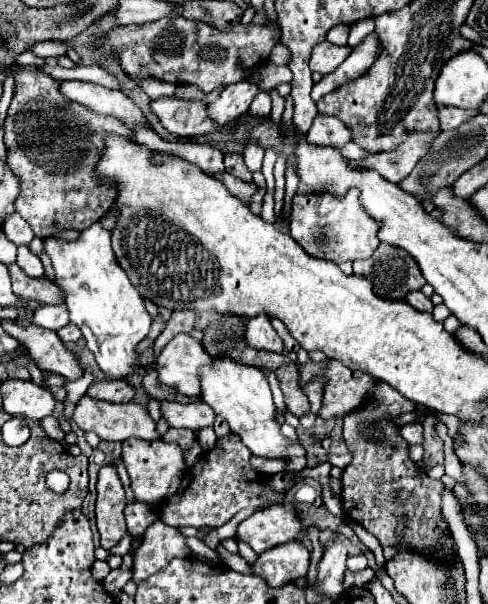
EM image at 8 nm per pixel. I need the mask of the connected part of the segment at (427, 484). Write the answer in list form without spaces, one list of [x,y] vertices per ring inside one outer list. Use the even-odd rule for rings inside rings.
[[[379,383],[365,403],[365,409],[351,413],[343,423],[343,437],[353,453],[353,461],[343,471],[343,509],[353,521],[373,533],[381,547],[385,561],[391,561],[399,549],[415,549],[427,557],[437,557],[443,563],[457,557],[457,545],[449,531],[449,523],[441,513],[441,495],[445,485],[425,475],[411,459],[407,441],[399,435],[387,415],[401,415],[413,411],[415,403],[397,393],[391,385]],[[403,525],[401,533],[397,527]]]

